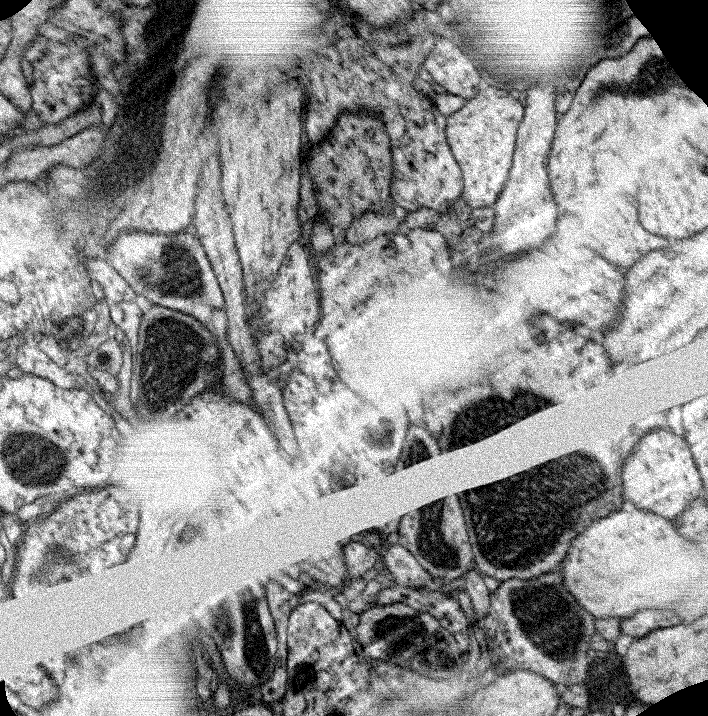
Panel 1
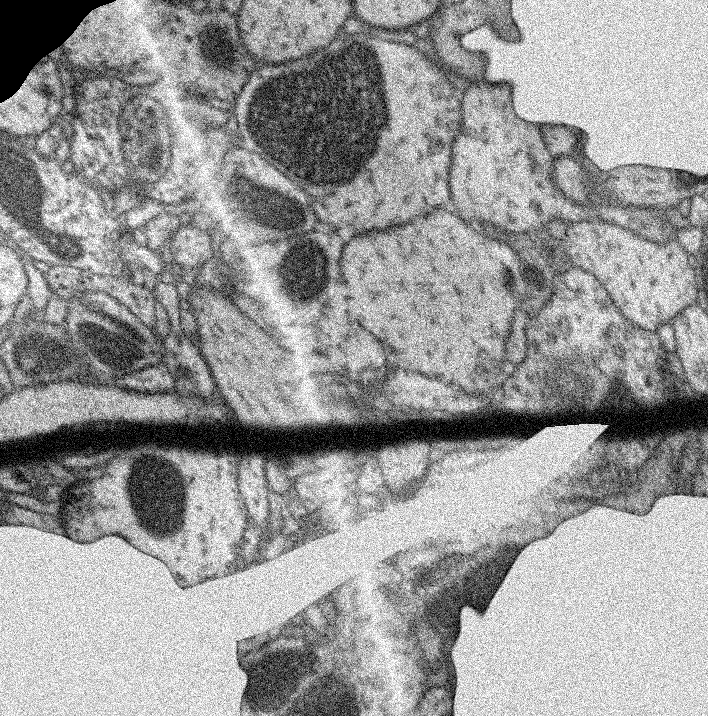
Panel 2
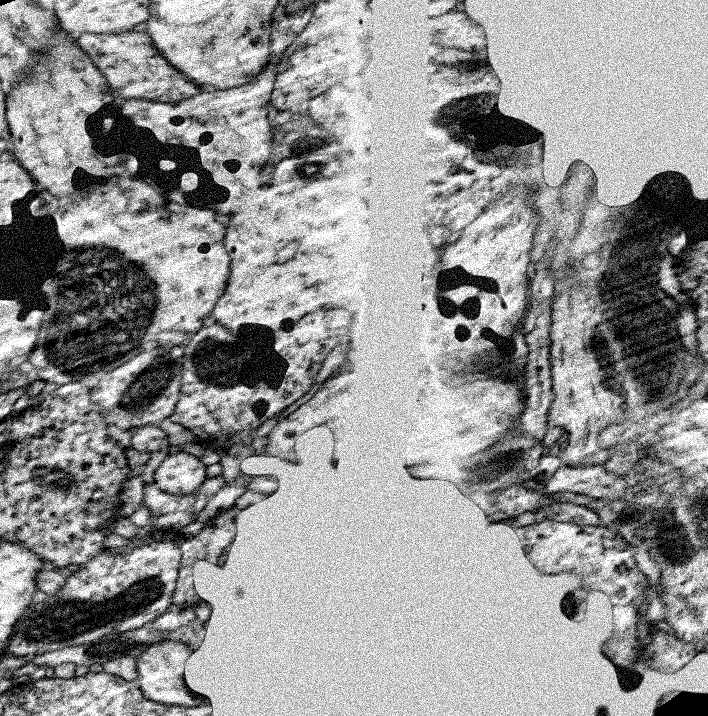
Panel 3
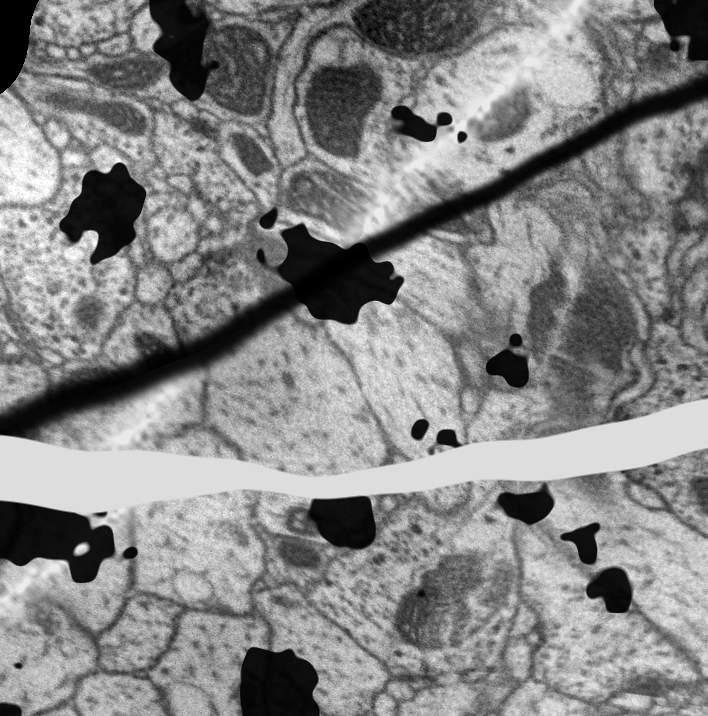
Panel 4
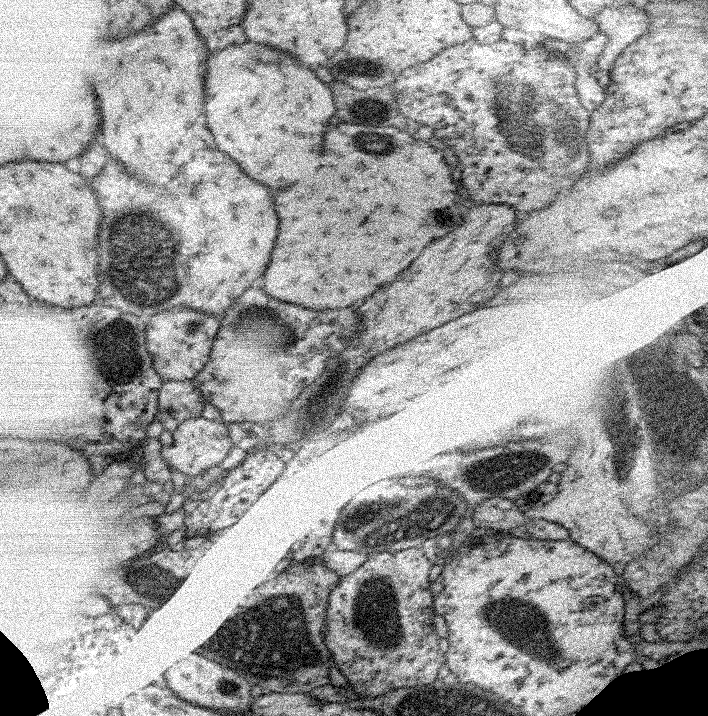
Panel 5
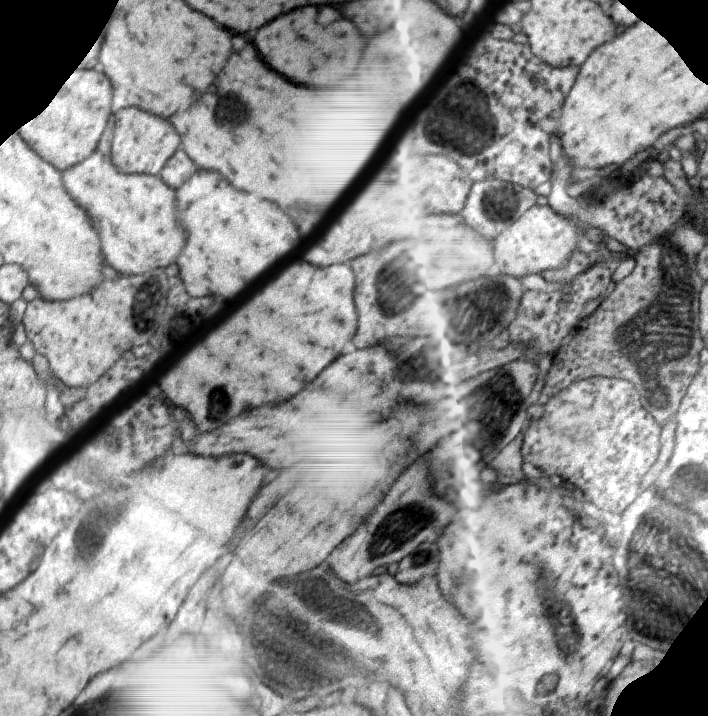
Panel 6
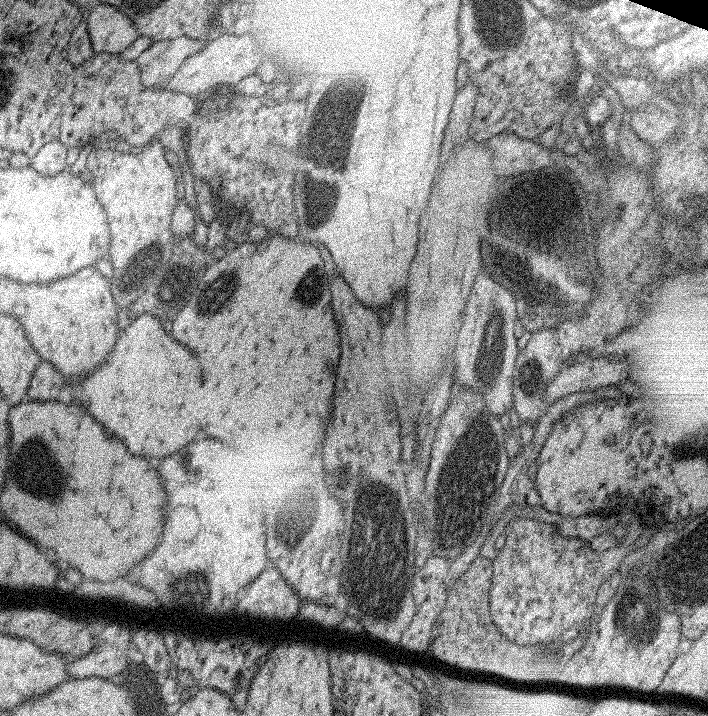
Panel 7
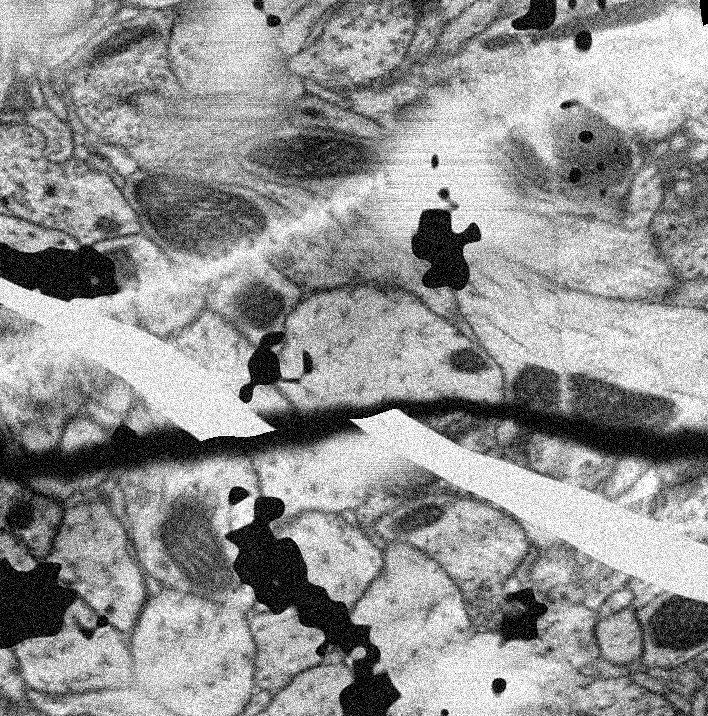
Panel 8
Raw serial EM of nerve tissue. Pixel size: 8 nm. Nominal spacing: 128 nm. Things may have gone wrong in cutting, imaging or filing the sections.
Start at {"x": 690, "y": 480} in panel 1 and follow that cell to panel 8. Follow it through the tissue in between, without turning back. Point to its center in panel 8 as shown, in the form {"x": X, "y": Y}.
{"x": 90, "y": 553}

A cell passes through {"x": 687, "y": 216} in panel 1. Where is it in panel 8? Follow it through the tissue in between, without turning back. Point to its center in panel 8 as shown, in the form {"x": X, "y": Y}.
{"x": 317, "y": 714}

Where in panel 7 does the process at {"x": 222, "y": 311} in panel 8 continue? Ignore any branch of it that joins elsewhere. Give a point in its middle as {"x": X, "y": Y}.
{"x": 303, "y": 532}

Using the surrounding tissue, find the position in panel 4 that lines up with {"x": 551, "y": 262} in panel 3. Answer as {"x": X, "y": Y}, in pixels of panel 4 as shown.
{"x": 494, "y": 431}

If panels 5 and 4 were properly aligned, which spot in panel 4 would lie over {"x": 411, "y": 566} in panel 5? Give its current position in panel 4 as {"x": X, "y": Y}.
{"x": 373, "y": 166}

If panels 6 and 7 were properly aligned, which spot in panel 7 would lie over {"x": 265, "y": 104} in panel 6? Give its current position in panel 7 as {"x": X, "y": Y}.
{"x": 33, "y": 505}

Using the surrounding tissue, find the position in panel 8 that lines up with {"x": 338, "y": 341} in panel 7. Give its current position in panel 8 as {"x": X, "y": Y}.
{"x": 420, "y": 315}

